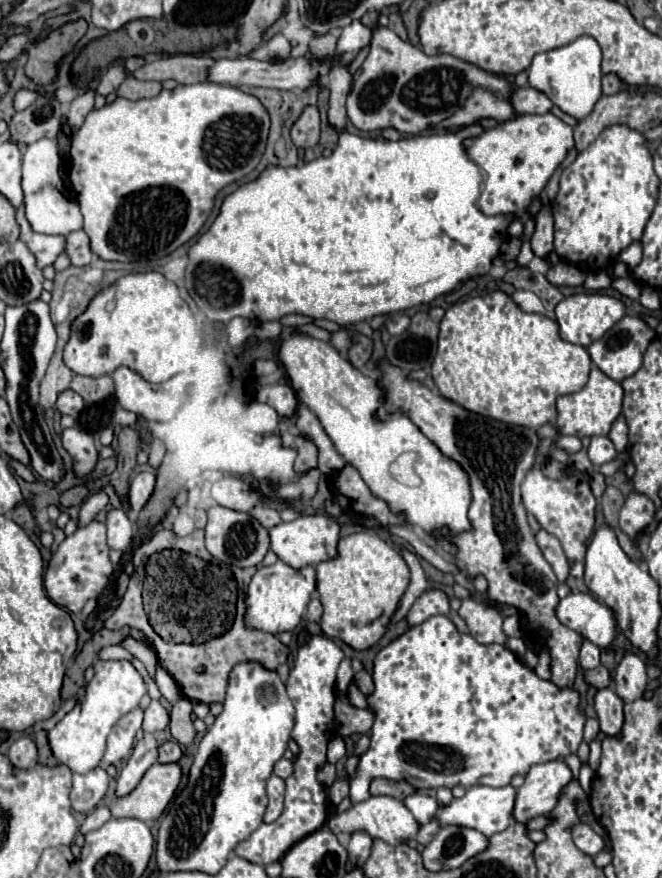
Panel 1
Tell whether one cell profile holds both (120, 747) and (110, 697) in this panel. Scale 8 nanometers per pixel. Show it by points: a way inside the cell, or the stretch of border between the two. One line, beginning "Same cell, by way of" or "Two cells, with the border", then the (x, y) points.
Two cells, with the border (110, 733), (111, 730), (114, 728), (114, 725), (116, 725), (116, 723), (124, 715), (131, 713), (134, 709), (137, 709), (141, 706)

